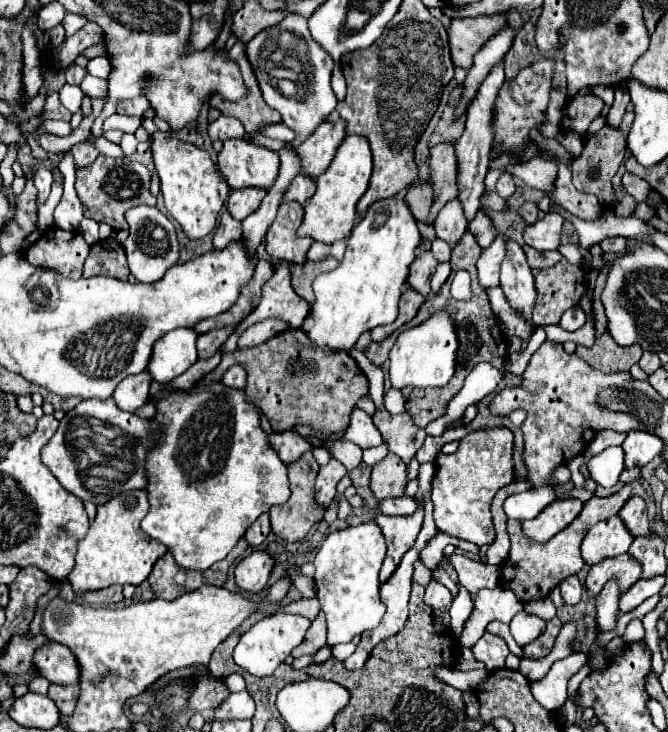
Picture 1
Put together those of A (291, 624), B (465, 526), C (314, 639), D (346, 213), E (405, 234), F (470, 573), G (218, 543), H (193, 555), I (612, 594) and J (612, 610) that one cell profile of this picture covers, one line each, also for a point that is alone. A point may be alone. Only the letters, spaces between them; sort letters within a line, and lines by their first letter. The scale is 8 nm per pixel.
A
B
C
D
E
F
G H
I J

